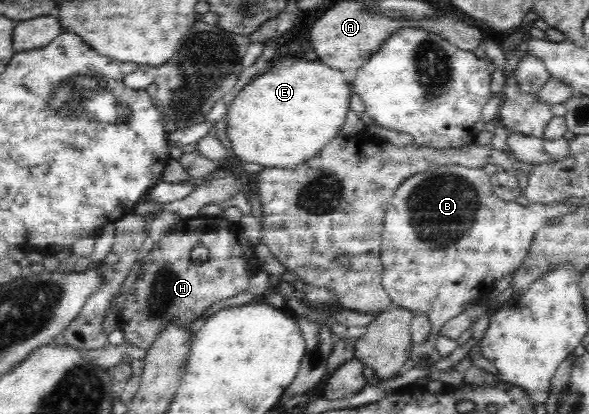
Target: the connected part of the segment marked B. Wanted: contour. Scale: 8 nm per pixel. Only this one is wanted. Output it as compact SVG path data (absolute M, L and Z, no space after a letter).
M446 165L444 167L436 167L428 169L424 173L416 173L414 177L408 177L396 188L396 193L392 199L388 201L388 209L385 210L384 215L384 230L381 234L381 251L380 258L382 258L382 266L384 271L382 273L382 285L386 293L390 296L390 307L403 307L409 309L415 315L425 315L431 321L431 339L422 343L421 345L412 345L408 359L414 362L414 367L430 367L433 366L441 357L435 351L434 339L440 336L440 329L444 327L446 321L450 321L452 317L460 315L462 311L466 311L472 305L472 301L482 301L489 297L493 291L493 286L496 281L505 275L512 274L520 265L522 265L528 251L531 247L531 242L534 240L536 233L543 229L544 224L548 224L554 218L572 211L573 207L569 201L562 201L562 203L552 203L552 205L542 205L532 203L530 206L522 206L514 201L506 201L500 199L494 192L491 186L491 177L488 176L482 168L466 168L462 165Z

